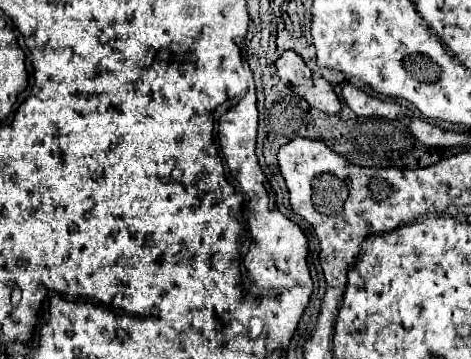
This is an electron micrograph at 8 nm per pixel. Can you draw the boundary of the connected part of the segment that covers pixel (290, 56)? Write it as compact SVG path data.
M285 51L275 61L275 67L281 81L295 93L299 93L311 107L327 115L335 115L341 111L341 103L333 91L333 85L321 75L309 71L305 61L295 51Z

